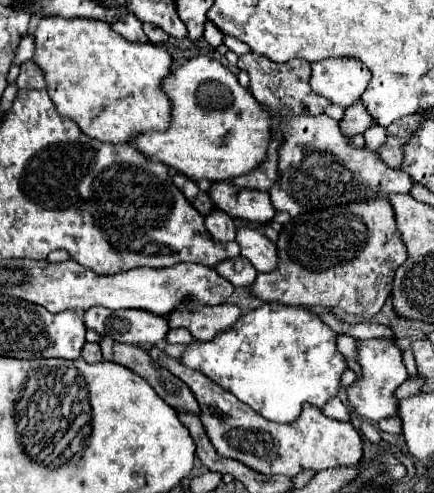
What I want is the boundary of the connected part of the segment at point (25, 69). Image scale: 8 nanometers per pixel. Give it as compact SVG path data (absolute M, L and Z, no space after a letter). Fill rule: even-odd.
M27 60L21 64L21 74L17 78L17 86L19 88L45 88L45 78L41 68L37 68L37 64L33 64L33 60Z

